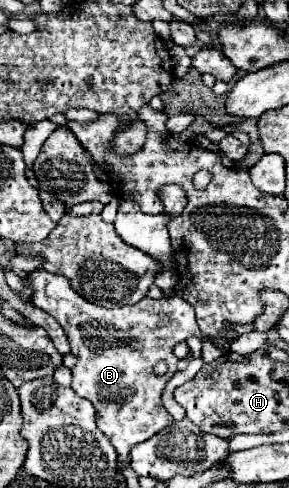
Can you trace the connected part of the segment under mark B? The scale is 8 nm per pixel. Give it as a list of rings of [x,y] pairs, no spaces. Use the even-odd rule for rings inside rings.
[[[35,270],[27,280],[33,288],[33,304],[61,324],[69,338],[71,352],[77,356],[71,368],[71,388],[95,406],[97,426],[117,450],[117,466],[129,466],[131,448],[173,422],[173,416],[161,404],[161,392],[177,370],[177,358],[173,354],[175,344],[191,336],[203,338],[195,320],[195,310],[177,296],[161,300],[145,296],[133,306],[103,308],[73,292],[65,276]],[[157,362],[167,364],[163,376],[157,376],[153,370]]]

